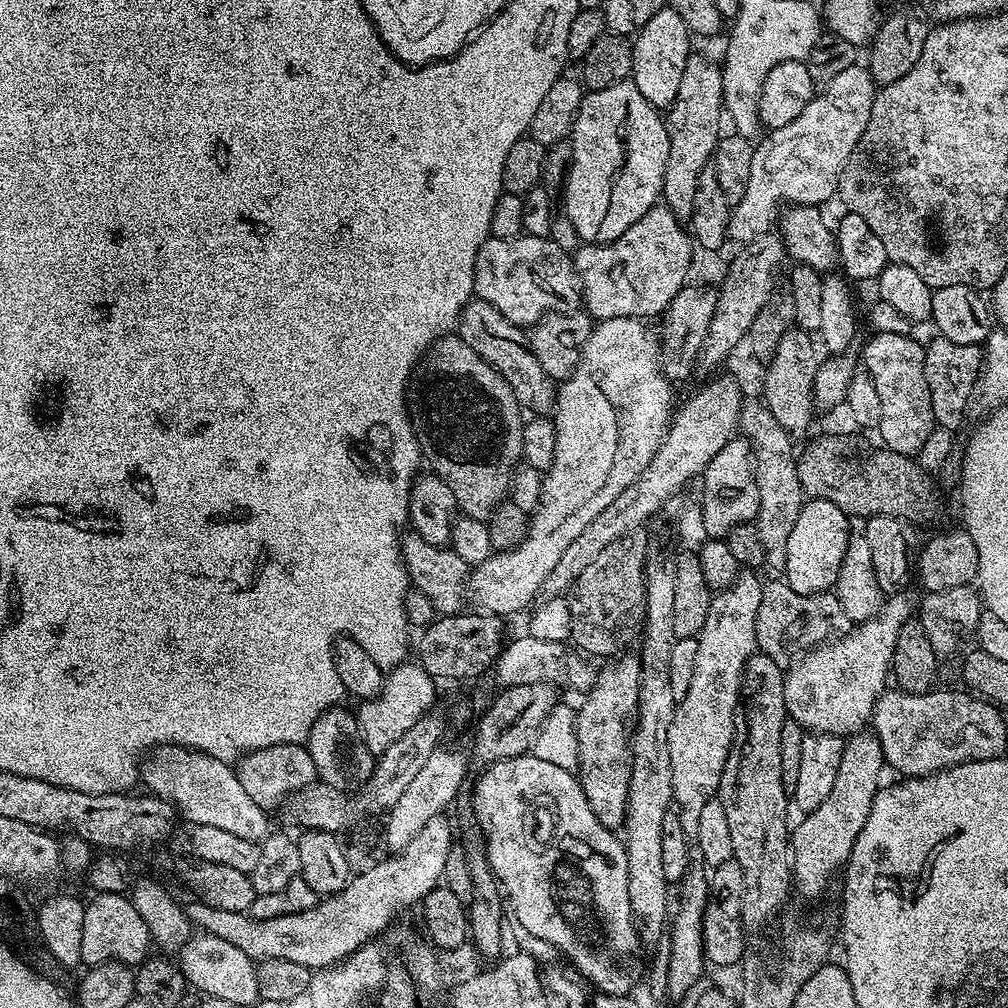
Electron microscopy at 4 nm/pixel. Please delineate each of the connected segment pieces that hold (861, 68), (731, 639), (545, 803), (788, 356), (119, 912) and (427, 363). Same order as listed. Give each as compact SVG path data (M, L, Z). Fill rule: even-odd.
M857 62L850 70L842 70L834 82L823 85L813 95L812 100L794 118L794 122L786 122L786 126L771 129L761 144L754 147L754 162L750 162L750 182L746 186L746 194L735 201L732 217L728 219L728 235L734 241L747 242L762 234L773 231L779 221L781 206L794 204L814 204L824 206L828 199L837 195L840 187L840 175L858 142L862 138L862 130L866 130L866 122L870 122L870 110L874 106L878 86L872 80L872 73L863 63Z
M741 571L730 587L713 595L710 614L706 614L706 626L702 626L700 635L696 637L698 654L690 690L686 690L686 698L678 701L674 718L670 718L668 741L672 799L681 813L700 812L702 806L706 806L706 802L720 790L722 770L732 748L732 739L738 731L738 709L742 704L740 683L744 667L757 651L756 619L764 584L756 576L759 575L755 571Z
M531 754L515 756L509 760L499 760L489 768L483 769L476 780L476 788L471 789L474 814L484 832L484 841L488 843L488 861L492 873L500 882L503 895L510 905L510 912L516 915L516 920L536 940L545 940L548 944L560 948L564 956L569 956L571 967L577 968L580 975L597 993L606 995L627 996L636 984L636 975L640 968L636 965L636 955L640 952L642 941L638 931L637 921L630 906L630 890L628 889L628 866L626 864L626 850L623 839L613 829L602 826L590 810L590 802L586 802L586 794L582 790L579 779L573 773L562 770L562 766L554 766L554 762L542 762L542 758Z
M793 326L786 334L782 334L778 350L765 367L762 403L770 410L770 414L774 414L778 426L782 426L790 434L804 432L812 424L816 402L812 387L822 363L822 356L816 353L815 343L817 341L809 333Z
M98 892L87 901L82 922L82 961L85 965L107 964L109 960L119 960L122 964L136 966L149 955L150 937L142 914L132 904L127 895L119 892Z
M449 334L440 337L428 349L422 370L410 381L406 399L423 459L427 463L429 460L431 471L454 490L457 509L465 517L487 521L509 495L513 471L522 460L522 430L526 416L514 398L514 390L510 390L502 374L498 374L490 362L462 342L460 335Z

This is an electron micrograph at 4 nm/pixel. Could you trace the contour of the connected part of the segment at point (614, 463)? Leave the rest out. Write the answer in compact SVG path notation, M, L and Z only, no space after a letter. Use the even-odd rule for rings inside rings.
M631 316L599 321L580 350L578 366L559 385L554 412L558 446L554 448L554 462L543 473L540 505L531 513L528 534L519 545L511 551L493 551L469 575L468 590L471 599L476 599L480 607L477 609L501 618L508 618L511 612L520 612L524 607L527 609L541 595L542 582L550 578L550 570L554 570L566 546L570 546L570 542L574 542L574 538L578 538L578 534L582 534L582 530L586 530L586 526L590 526L590 522L646 470L646 466L650 466L650 458L654 458L662 446L674 415L674 384L664 375L661 341L657 333L655 336L644 324L647 323L643 319Z

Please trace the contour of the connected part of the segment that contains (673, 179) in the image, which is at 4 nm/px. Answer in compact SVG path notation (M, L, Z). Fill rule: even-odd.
M696 54L689 55L686 70L682 70L682 83L678 85L678 94L672 107L666 112L670 154L666 158L662 200L682 222L691 221L698 178L716 155L716 144L722 135L720 112L725 111L723 77L719 63L711 64Z

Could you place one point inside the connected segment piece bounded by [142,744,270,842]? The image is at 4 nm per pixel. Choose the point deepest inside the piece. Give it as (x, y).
(204, 789)

